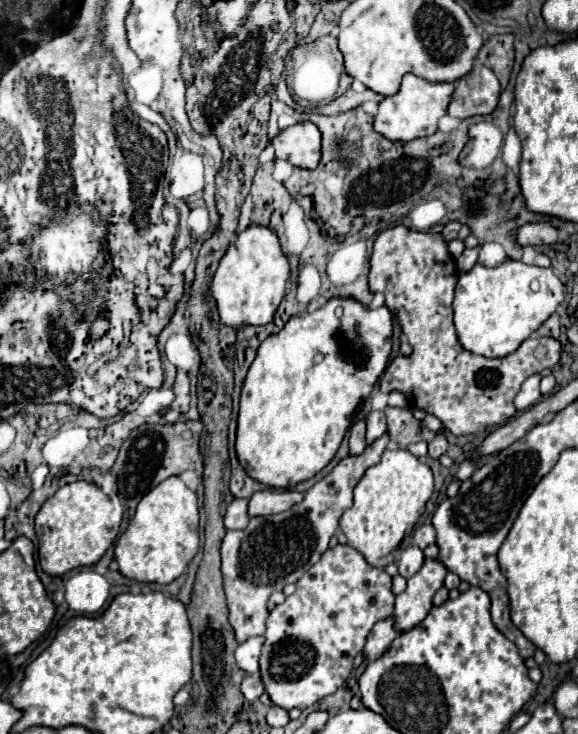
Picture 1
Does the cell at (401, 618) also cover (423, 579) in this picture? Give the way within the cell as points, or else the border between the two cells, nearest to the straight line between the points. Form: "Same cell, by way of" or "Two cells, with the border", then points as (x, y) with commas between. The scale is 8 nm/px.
Same cell, by way of (408, 620)

